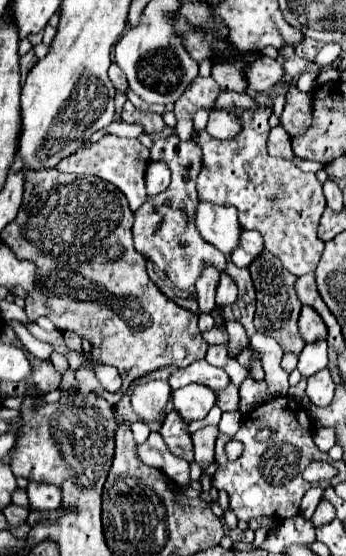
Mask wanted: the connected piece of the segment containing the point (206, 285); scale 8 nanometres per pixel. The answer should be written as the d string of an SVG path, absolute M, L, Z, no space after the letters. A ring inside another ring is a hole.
M207 267L203 273L205 275L201 275L197 285L195 285L199 313L211 313L211 309L215 307L215 287L219 281L219 271L215 271L213 267Z

